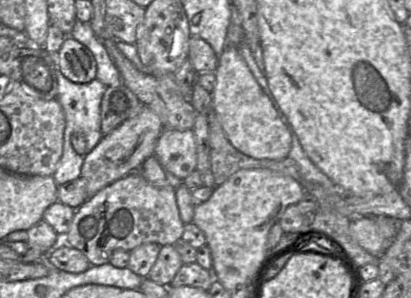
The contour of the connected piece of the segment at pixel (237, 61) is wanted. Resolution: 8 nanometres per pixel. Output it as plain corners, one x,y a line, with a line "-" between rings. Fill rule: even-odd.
225,47
218,56
215,75
216,82
211,92
212,108
231,145
255,159
282,160
288,157
292,146
291,134
237,47

